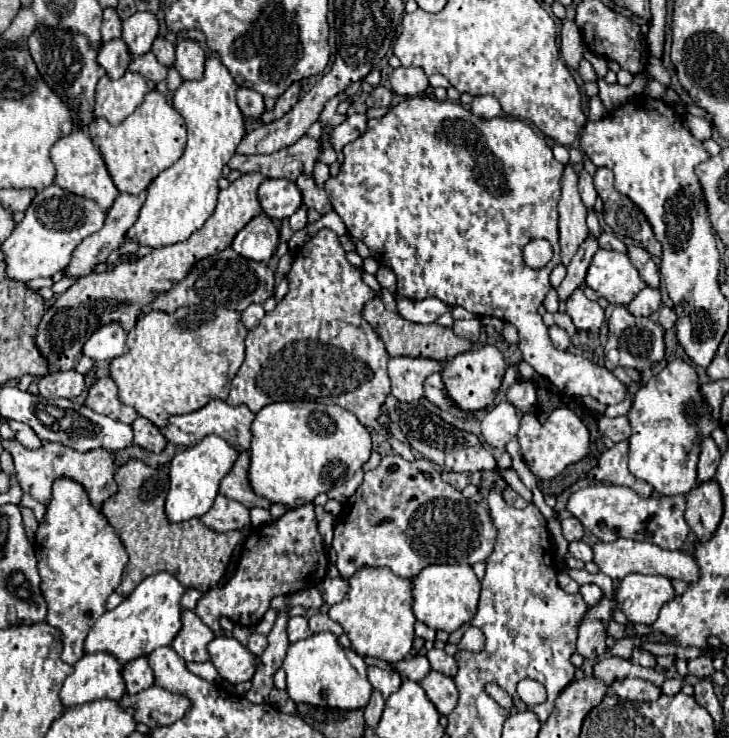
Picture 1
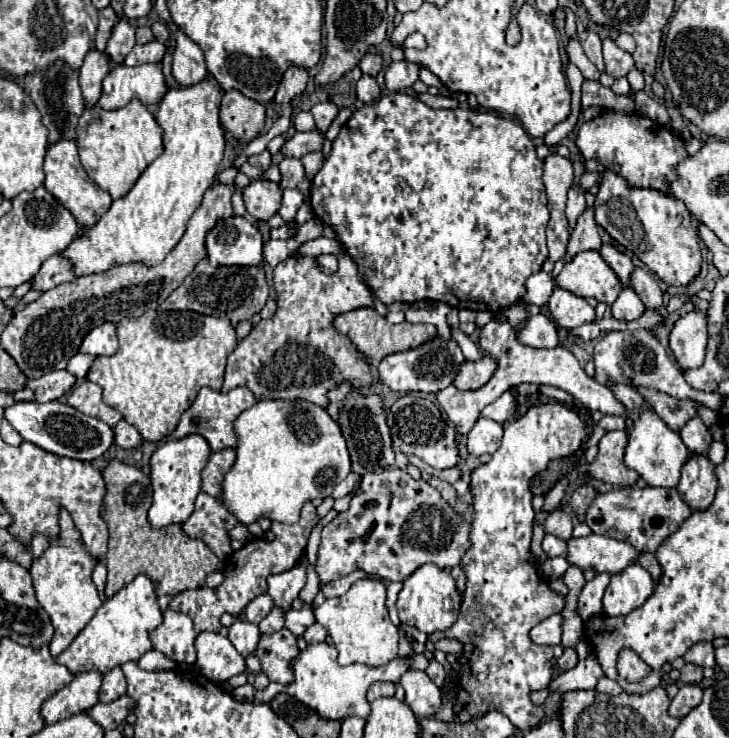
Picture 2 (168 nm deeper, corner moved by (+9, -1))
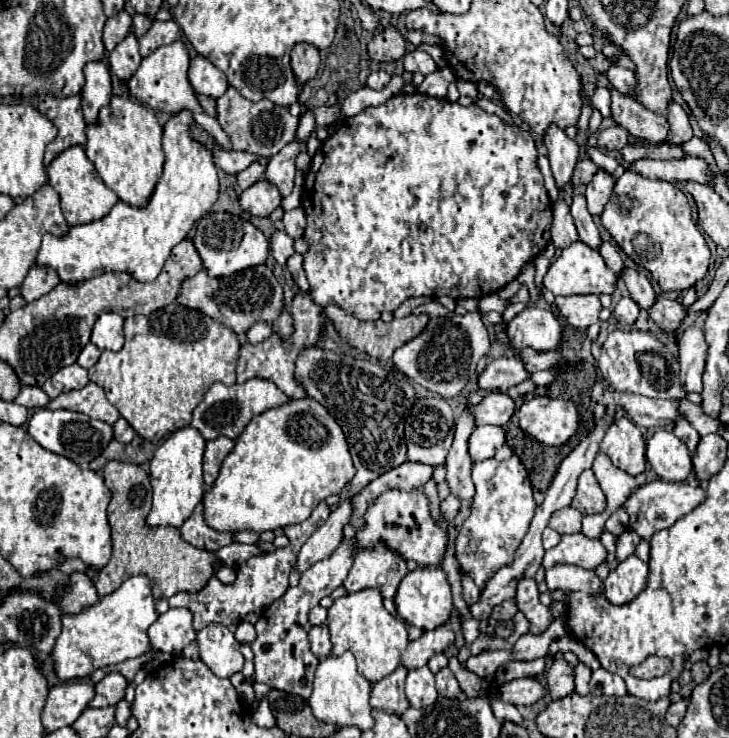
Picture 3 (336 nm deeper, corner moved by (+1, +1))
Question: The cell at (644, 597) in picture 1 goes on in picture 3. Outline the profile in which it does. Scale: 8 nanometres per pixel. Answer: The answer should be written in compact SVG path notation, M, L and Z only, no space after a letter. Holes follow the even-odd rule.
M629 555L625 561L617 563L617 567L605 579L607 599L613 605L629 603L629 599L635 599L641 593L641 587L645 587L647 571L647 563L635 555Z

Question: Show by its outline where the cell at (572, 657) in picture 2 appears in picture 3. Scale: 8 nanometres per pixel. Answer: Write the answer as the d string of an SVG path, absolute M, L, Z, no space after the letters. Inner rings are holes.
M555 659L553 665L547 671L547 691L551 699L561 699L567 697L575 691L573 685L573 667L567 665L565 659Z

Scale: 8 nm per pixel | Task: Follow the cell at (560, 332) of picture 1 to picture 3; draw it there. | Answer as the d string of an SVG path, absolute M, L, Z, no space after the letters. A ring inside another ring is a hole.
M527 305L507 323L507 337L515 351L525 347L535 351L553 351L561 339L561 323L551 311Z

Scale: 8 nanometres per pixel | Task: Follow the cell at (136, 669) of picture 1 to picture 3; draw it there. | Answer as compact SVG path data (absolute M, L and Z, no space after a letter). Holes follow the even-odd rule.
M109 673L105 679L95 683L95 697L89 701L89 707L109 707L115 705L117 699L125 697L127 679L121 673Z

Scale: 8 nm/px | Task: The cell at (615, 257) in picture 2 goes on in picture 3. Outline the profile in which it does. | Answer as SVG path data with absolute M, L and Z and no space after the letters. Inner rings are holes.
M625 269L623 271L623 281L631 293L631 299L645 311L649 311L655 303L655 291L649 283L649 279L645 275L639 275L637 271L631 271L631 269Z

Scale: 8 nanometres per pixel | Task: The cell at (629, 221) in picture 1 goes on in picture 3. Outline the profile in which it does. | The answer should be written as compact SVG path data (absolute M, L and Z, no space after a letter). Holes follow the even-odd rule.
M627 169L615 183L613 195L601 213L601 225L637 265L647 269L661 291L683 291L699 283L709 267L709 247L693 221L683 191L663 179L649 179Z

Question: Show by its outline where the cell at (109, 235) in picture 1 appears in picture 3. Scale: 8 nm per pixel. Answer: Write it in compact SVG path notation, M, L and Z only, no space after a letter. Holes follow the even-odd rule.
M31 267L29 273L25 275L23 285L19 287L21 297L27 303L31 303L31 301L39 299L41 295L49 293L57 283L59 283L59 279L57 279L57 273L53 269L49 269L49 267Z

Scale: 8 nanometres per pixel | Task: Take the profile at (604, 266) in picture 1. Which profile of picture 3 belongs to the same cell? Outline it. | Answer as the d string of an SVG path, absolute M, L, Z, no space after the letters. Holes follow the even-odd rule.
M575 241L567 249L563 249L555 261L551 261L545 273L543 285L555 297L557 295L585 295L585 293L593 293L593 295L609 293L611 295L615 291L617 279L615 279L615 273L605 265L603 257L597 251L587 247L583 241Z

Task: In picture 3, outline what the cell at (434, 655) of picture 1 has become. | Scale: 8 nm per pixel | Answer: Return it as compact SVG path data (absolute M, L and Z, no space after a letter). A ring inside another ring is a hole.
M449 667L441 669L435 677L437 677L437 691L441 697L449 697L449 699L463 697L463 691L461 691L461 687L459 687L459 683Z

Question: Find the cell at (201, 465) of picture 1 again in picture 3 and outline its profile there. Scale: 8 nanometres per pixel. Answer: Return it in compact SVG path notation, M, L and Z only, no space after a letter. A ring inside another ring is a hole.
M183 427L171 433L165 439L165 443L155 451L151 459L151 471L149 471L149 481L153 487L153 503L145 519L149 527L159 527L159 525L181 527L181 523L189 519L195 505L201 501L205 493L203 471L201 471L203 451L205 451L205 439L193 427Z

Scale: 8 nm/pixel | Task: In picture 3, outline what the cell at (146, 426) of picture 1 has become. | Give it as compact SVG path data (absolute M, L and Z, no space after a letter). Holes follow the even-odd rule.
M119 417L115 423L113 423L113 437L115 441L121 441L121 443L131 443L131 439L135 437L135 431L129 427L129 423Z

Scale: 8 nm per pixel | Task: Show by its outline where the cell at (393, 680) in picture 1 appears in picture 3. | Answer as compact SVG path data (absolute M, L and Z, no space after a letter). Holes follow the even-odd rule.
M397 667L391 675L375 683L371 689L371 707L393 715L403 715L409 707L409 701L399 701L399 685L405 685L405 677L407 669Z

